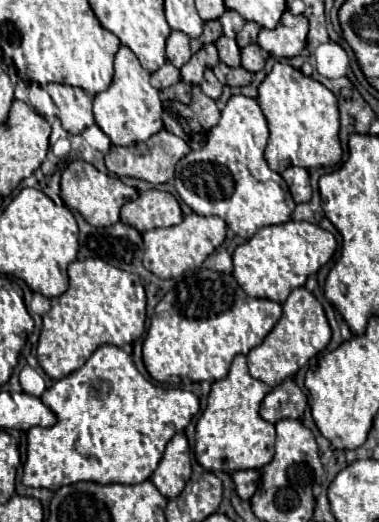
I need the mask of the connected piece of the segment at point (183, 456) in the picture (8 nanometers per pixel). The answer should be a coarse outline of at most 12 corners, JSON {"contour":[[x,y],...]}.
{"contour":[[176,433],[152,473],[166,499],[190,479],[190,447]]}

